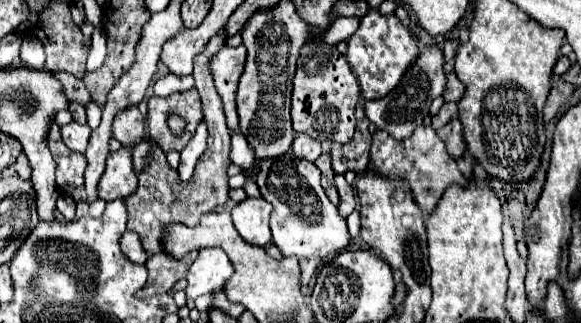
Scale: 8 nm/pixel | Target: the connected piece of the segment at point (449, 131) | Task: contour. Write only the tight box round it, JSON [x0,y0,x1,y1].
[437,117,467,159]

